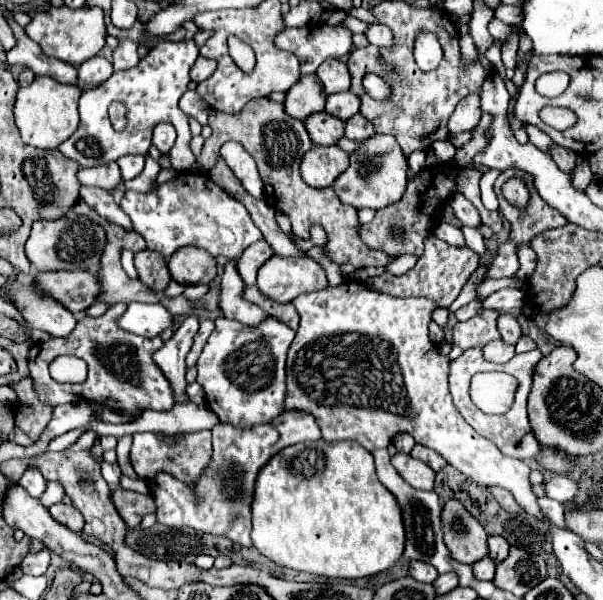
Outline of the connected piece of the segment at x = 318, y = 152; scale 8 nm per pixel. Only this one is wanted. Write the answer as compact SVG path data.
M314 146L300 164L302 180L312 188L330 186L348 164L348 154L338 146Z

